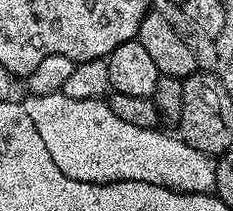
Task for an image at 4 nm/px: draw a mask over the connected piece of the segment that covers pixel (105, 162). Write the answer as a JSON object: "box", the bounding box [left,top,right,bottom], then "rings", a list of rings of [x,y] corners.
{"box":[22,91,216,193],"rings":[[[63,91],[50,95],[28,95],[22,104],[26,115],[34,119],[34,127],[38,127],[40,141],[50,151],[50,159],[54,159],[54,167],[62,171],[70,179],[78,179],[82,183],[95,181],[141,181],[164,185],[179,193],[212,193],[216,187],[216,161],[209,154],[190,147],[181,141],[179,136],[160,133],[159,128],[143,129],[118,119],[114,111],[110,111],[107,100],[70,99]]]}

